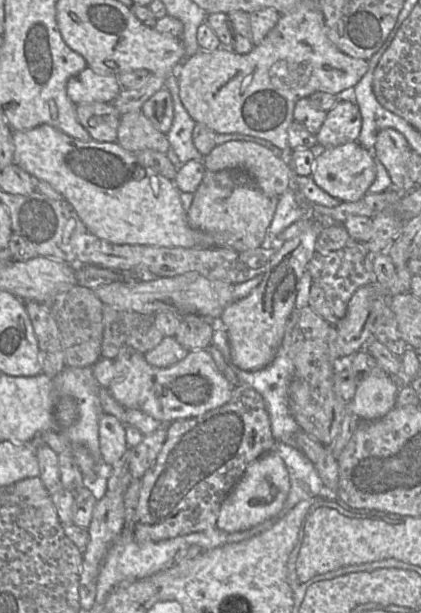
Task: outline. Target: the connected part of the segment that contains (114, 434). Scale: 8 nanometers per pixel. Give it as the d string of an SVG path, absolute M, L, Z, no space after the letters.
M102 413L99 420L99 443L102 460L113 468L122 460L130 447L126 442L126 429L115 416Z

